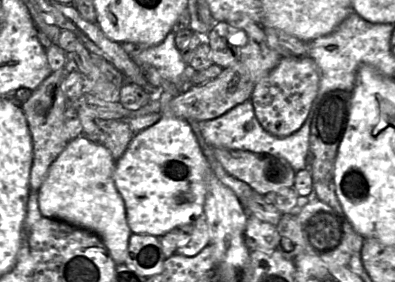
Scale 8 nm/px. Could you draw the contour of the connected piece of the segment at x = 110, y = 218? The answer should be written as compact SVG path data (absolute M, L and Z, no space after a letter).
M83 134L70 140L52 163L47 176L38 190L38 205L43 217L58 219L72 226L97 235L116 265L125 265L126 250L131 230L126 220L124 201L114 183L116 160L101 143L88 140Z

